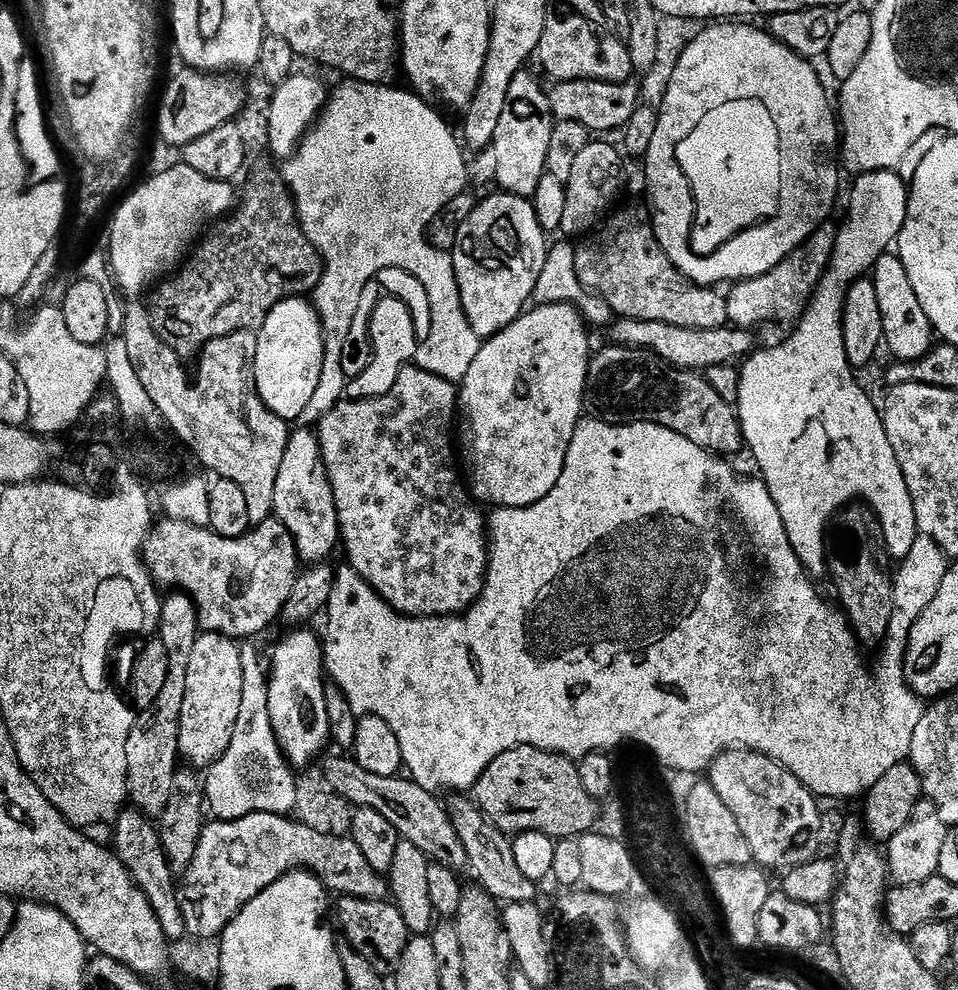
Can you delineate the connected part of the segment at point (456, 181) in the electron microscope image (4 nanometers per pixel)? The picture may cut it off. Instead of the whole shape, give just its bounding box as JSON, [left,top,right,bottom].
[282,82,482,421]

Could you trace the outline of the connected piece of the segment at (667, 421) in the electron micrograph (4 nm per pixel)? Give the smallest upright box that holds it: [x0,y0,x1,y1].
[584,346,745,456]

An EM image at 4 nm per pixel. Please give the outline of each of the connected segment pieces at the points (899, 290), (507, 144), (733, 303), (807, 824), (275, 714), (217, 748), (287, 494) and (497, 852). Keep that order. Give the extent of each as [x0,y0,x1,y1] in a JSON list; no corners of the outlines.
[[870,254,934,362],[490,71,554,198],[727,222,837,330],[706,750,822,870],[268,630,330,770],[178,632,242,770],[274,428,340,565],[450,798,537,904]]

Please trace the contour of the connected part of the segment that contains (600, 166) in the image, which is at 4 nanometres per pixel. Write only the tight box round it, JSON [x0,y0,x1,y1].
[559,141,624,237]

